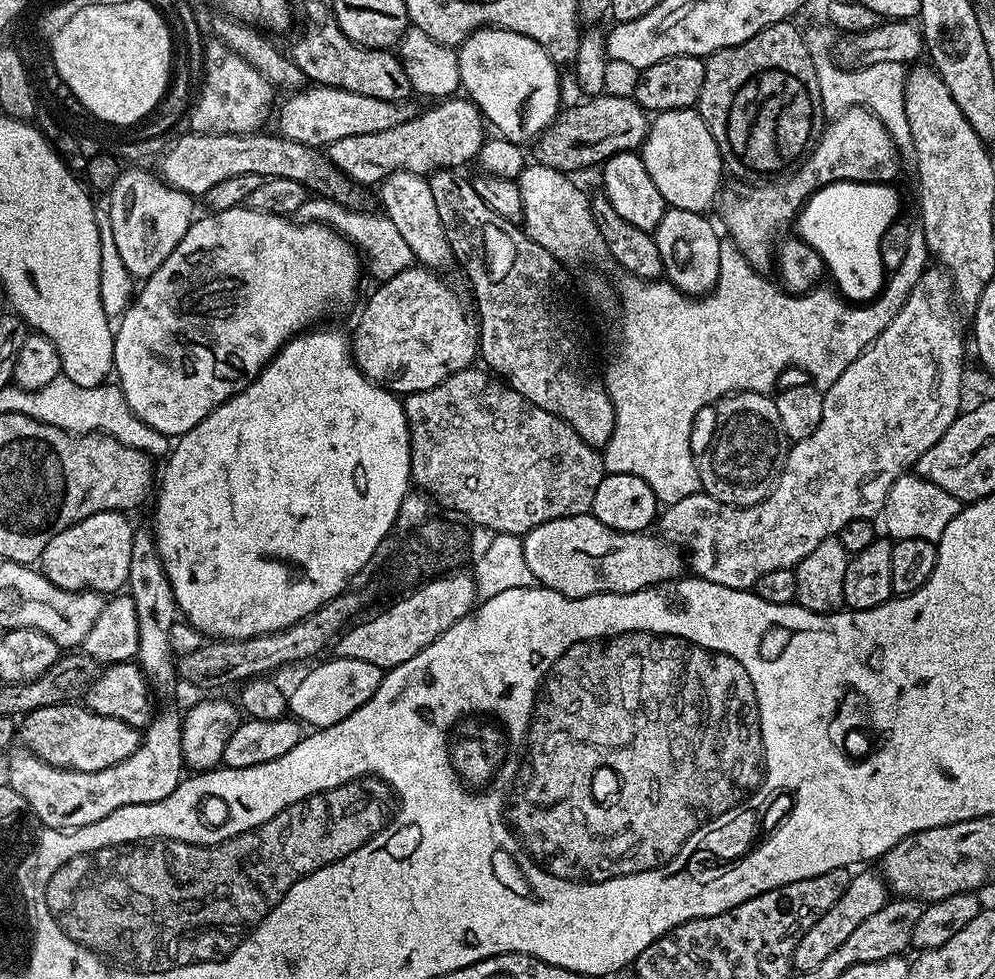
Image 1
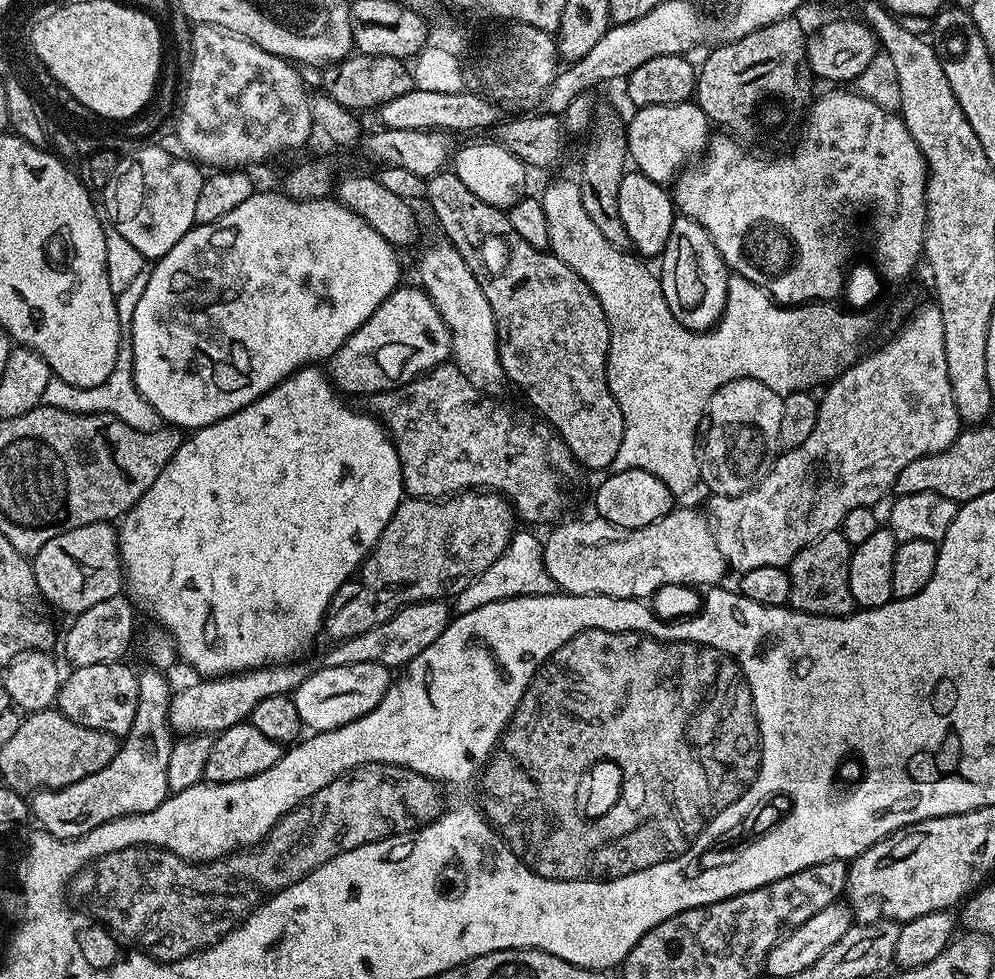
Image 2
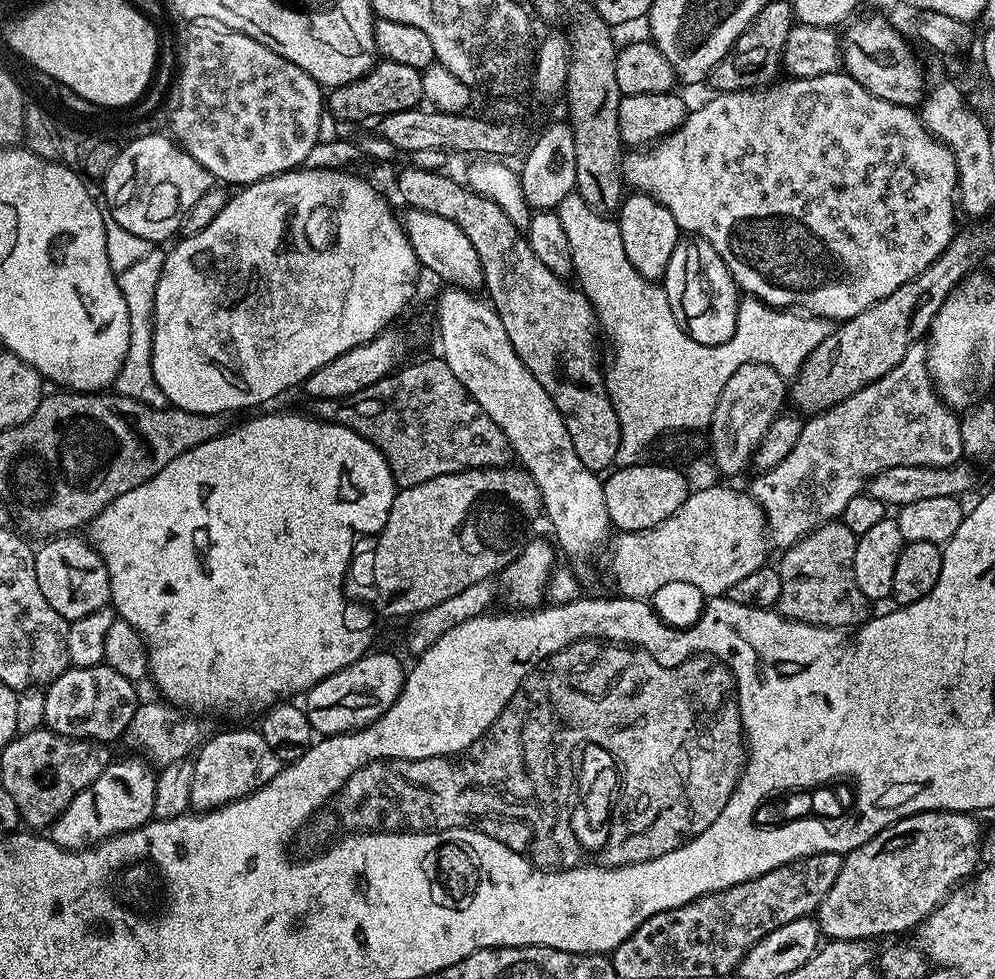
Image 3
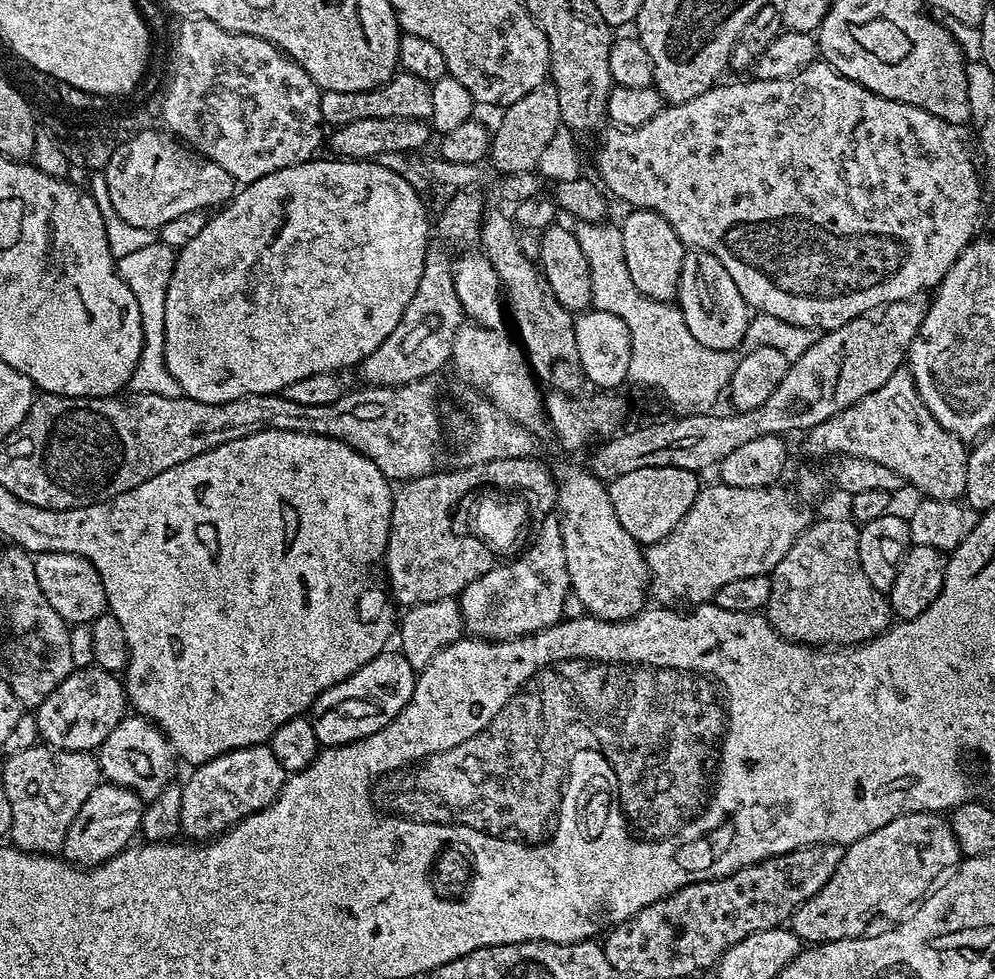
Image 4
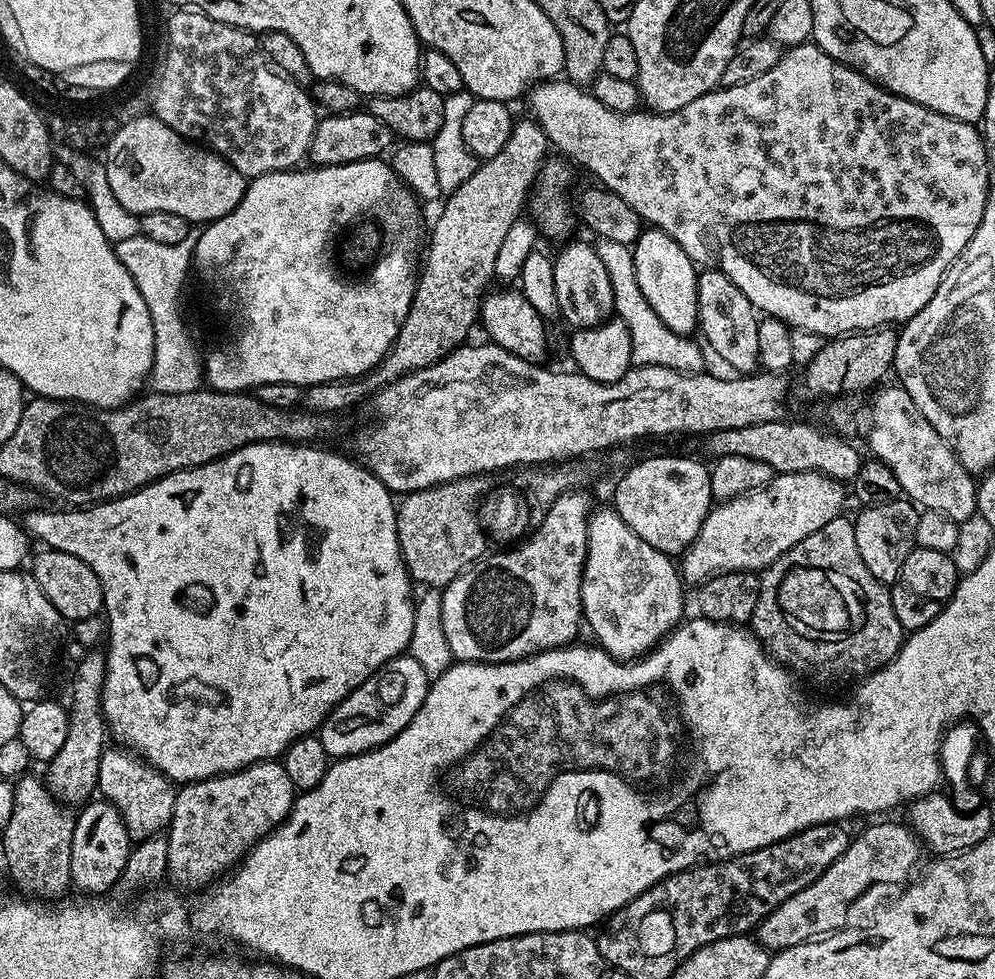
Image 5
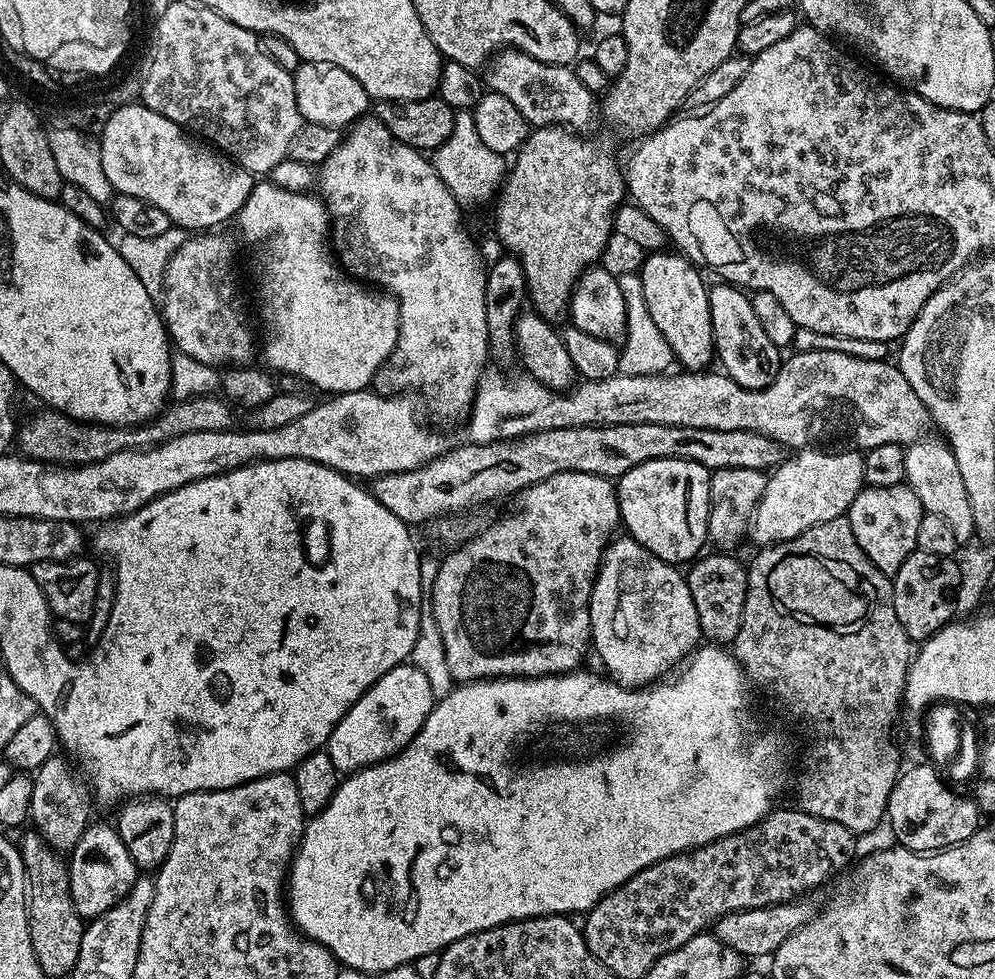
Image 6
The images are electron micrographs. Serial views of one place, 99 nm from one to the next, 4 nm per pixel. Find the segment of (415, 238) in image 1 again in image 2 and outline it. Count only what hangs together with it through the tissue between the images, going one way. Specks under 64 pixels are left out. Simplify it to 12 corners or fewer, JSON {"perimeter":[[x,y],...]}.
{"perimeter":[[447,242],[420,256],[419,287],[479,392],[506,377],[490,302]]}

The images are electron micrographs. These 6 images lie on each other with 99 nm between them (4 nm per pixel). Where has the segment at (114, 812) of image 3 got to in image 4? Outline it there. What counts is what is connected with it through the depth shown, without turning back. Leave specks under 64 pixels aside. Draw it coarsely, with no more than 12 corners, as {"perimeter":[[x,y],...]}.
{"perimeter":[[102,782],[66,830],[63,859],[87,869],[133,843],[145,801]]}

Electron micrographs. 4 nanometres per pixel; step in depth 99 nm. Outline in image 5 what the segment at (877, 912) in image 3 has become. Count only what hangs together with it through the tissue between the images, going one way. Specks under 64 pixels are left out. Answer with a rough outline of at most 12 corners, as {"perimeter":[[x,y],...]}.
{"perimeter":[[907,823],[870,825],[813,884],[755,925],[769,953],[841,931],[848,903],[903,885]]}

